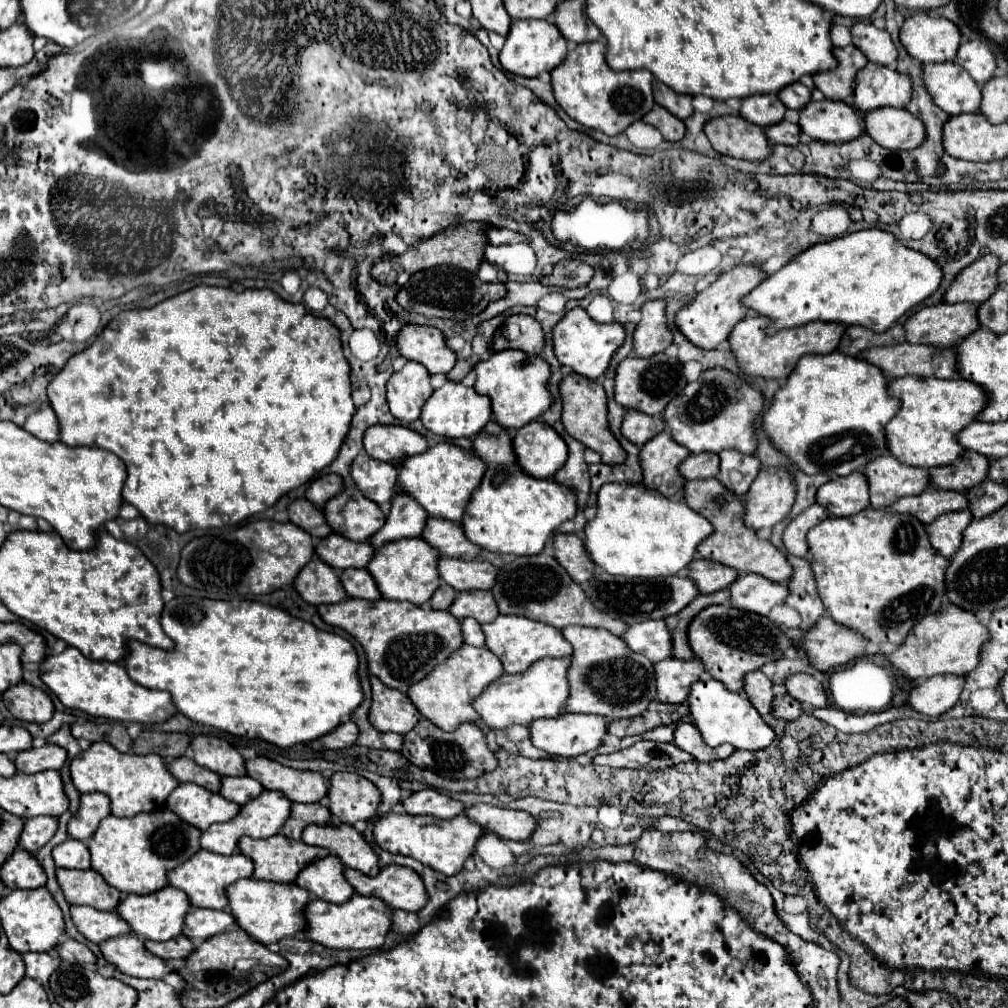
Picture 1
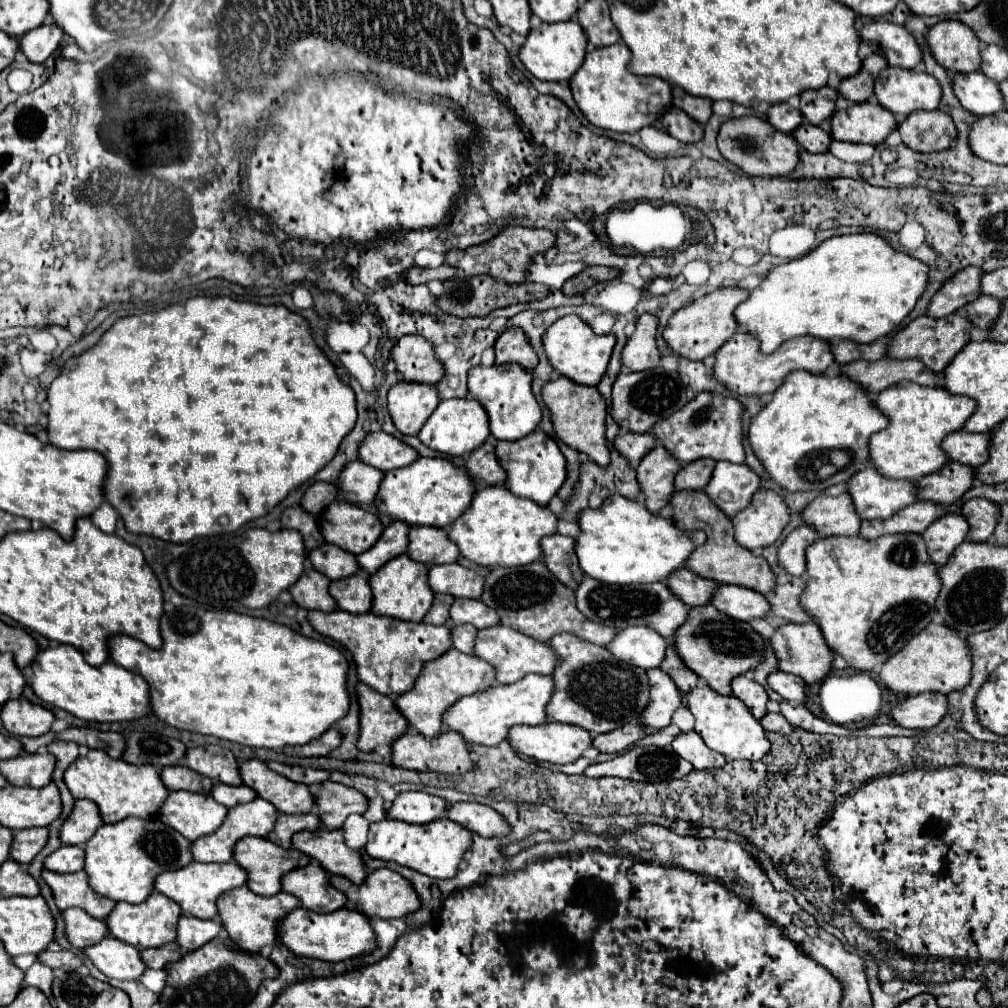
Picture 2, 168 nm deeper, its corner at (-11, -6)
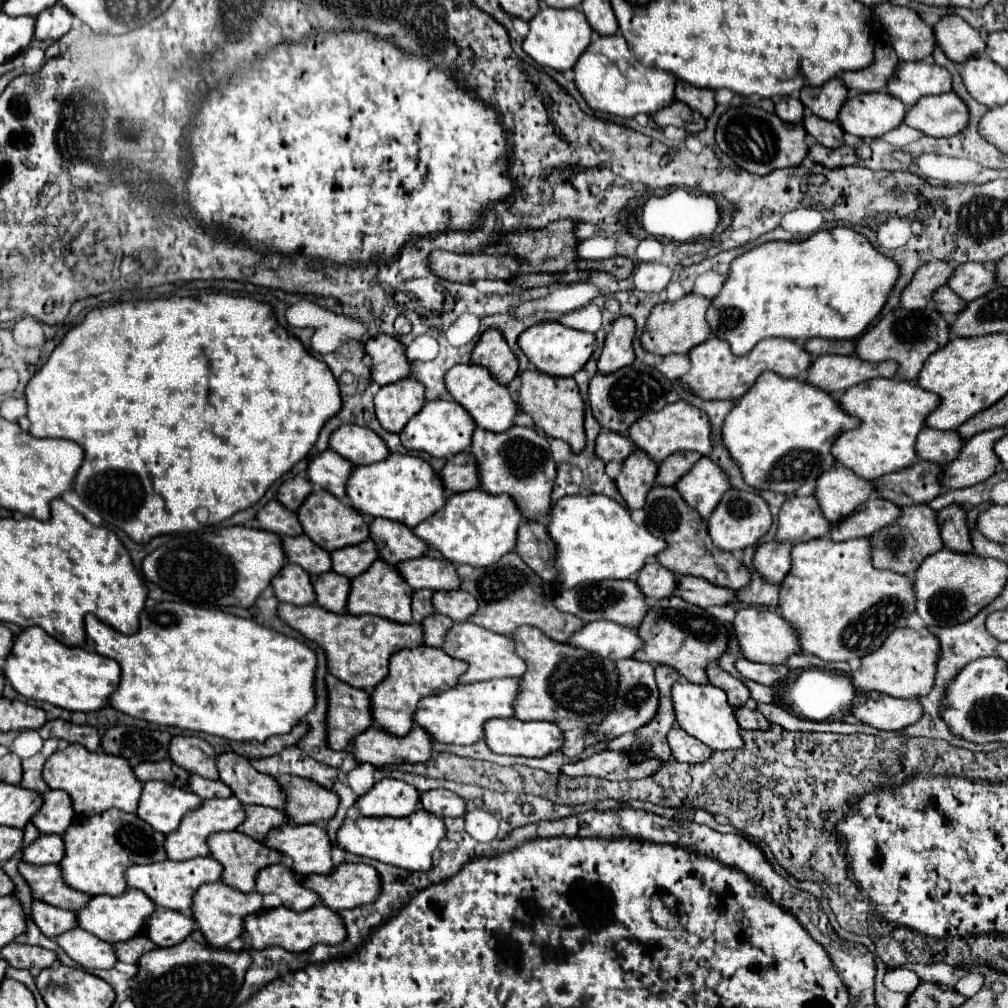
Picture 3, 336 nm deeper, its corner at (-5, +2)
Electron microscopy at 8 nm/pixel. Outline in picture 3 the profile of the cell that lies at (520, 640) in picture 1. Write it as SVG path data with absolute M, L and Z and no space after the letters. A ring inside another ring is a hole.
M472 621L454 625L448 631L442 649L448 655L468 663L468 671L460 677L460 683L490 681L490 679L498 679L498 677L522 677L526 673L526 663L522 663L522 659L518 659L518 655L514 655L514 639L510 639L508 635L500 635L490 629L484 629Z

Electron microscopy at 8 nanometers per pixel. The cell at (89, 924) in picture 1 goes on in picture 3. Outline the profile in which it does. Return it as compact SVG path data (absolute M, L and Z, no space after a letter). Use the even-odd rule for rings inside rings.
M34 901L32 919L40 927L40 931L48 937L58 937L58 935L74 929L78 923L76 913L60 909L60 907L50 907L42 901Z

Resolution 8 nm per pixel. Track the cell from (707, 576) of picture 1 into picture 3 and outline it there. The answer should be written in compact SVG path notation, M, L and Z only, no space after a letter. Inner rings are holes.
M650 561L638 573L636 583L646 597L664 599L664 597L674 595L674 579L678 579L674 571L662 567L658 561Z

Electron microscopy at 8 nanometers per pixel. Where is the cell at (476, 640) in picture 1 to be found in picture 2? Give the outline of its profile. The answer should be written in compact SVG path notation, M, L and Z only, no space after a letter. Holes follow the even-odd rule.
M452 625L450 627L450 639L452 647L460 653L472 653L472 635L476 635L476 627L472 625Z

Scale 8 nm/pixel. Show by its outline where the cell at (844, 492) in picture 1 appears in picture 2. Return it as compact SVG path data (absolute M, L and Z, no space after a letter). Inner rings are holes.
M846 493L838 497L818 495L804 507L802 521L812 527L820 537L854 537L860 531L860 521L856 519L856 511L852 511L852 503L848 503Z

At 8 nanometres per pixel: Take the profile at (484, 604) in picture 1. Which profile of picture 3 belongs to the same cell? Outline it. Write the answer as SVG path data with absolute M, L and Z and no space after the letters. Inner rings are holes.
M462 589L460 591L438 591L434 593L432 603L438 613L450 617L454 623L468 621L478 609L478 601Z

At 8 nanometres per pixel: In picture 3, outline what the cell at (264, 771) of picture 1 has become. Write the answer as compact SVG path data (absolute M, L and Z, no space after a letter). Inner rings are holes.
M234 751L218 757L220 779L232 789L232 793L246 805L264 805L282 809L282 787L272 775L256 771L250 761Z

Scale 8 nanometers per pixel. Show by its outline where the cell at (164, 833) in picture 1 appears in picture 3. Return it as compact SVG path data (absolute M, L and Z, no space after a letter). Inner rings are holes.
M108 809L92 817L78 815L64 833L66 855L60 861L62 877L70 887L88 895L122 895L122 891L128 889L124 879L126 867L164 861L164 841L166 835L154 831L154 827L138 819L136 813Z

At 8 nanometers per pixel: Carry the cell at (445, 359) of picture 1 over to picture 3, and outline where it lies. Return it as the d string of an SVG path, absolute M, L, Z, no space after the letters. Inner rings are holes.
M376 335L366 341L366 353L372 357L372 381L388 385L410 375L406 347L390 335Z

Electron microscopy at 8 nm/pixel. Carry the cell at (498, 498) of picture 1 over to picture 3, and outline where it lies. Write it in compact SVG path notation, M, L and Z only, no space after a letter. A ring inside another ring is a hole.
M470 489L448 497L446 505L436 515L414 527L414 533L454 565L468 563L472 567L488 567L516 549L516 535L522 521L526 521L526 517L518 511L510 495L490 495L480 489Z

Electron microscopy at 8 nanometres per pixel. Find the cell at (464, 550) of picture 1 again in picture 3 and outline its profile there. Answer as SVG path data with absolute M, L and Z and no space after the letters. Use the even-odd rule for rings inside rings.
M374 519L370 523L372 539L378 545L380 559L396 565L400 561L422 557L430 547L414 535L412 527L406 527L404 523L392 521L392 519Z

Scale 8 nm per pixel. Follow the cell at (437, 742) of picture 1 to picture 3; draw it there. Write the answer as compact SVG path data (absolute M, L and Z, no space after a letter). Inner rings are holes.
M370 727L354 739L354 757L364 763L392 765L392 763L426 763L432 759L432 739L422 727L412 727L404 737L390 735L384 729Z

